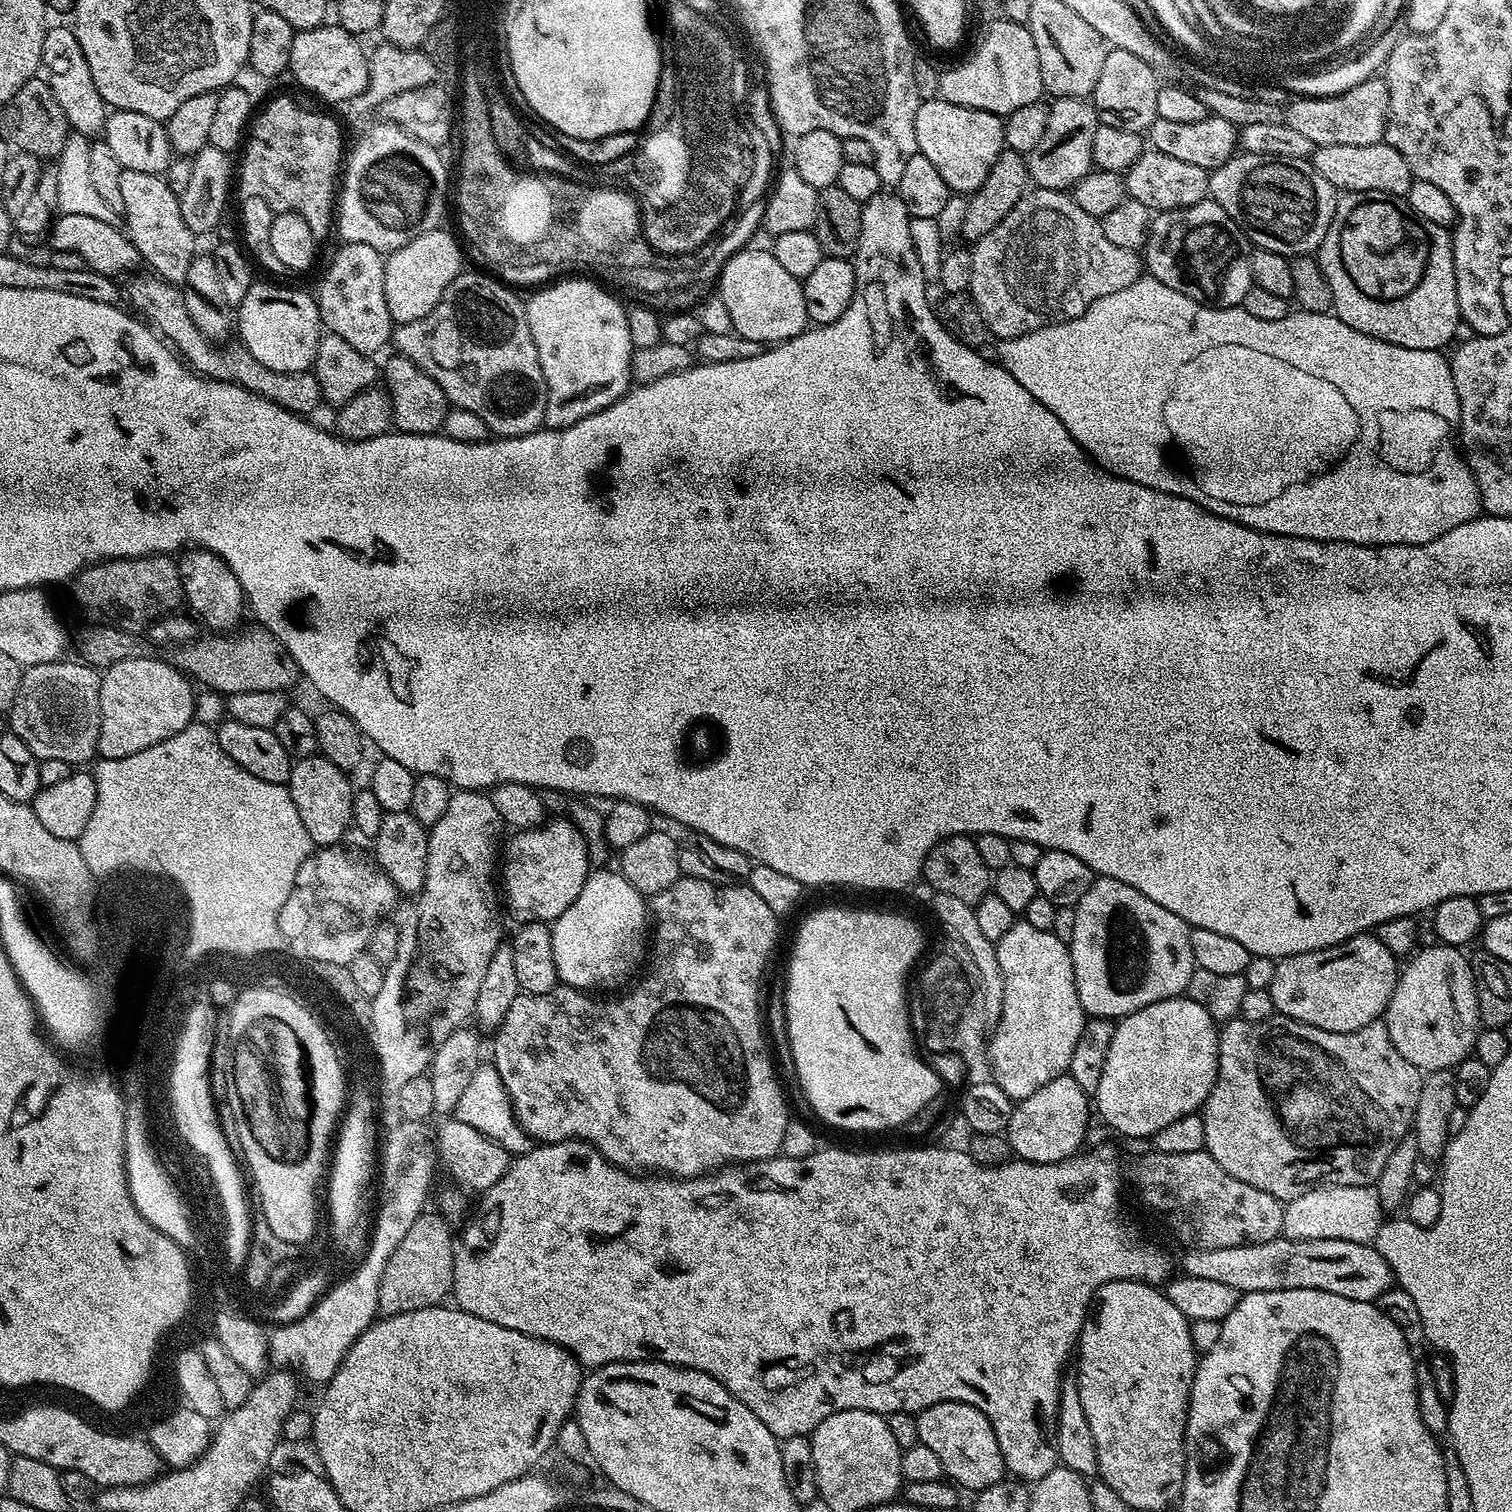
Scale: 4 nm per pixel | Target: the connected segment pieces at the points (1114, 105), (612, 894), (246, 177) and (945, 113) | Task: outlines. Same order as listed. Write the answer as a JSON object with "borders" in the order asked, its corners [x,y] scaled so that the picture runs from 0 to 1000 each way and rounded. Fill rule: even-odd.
{"borders":[[[[735,32],[731,36],[731,41],[729,41],[729,49],[726,49],[726,54],[722,60],[721,68],[725,71],[728,82],[757,89],[766,79],[765,73],[768,55],[763,47],[752,36],[747,36],[745,33]]],[[[405,574],[392,575],[386,585],[382,594],[365,611],[366,620],[367,640],[371,649],[375,653],[384,655],[407,655],[407,653],[415,653],[421,641],[424,641],[427,634],[427,619],[426,615],[429,610],[429,598],[427,593],[423,591],[411,577]]],[[[185,63],[183,66],[179,67],[175,70],[175,75],[171,77],[172,75],[169,77],[163,90],[163,95],[160,98],[161,106],[157,108],[159,128],[161,130],[173,131],[182,141],[200,142],[200,144],[202,144],[202,147],[205,149],[205,153],[208,154],[209,159],[214,160],[217,153],[219,151],[220,153],[221,151],[221,130],[224,127],[224,117],[226,114],[226,104],[229,101],[229,95],[228,98],[224,83],[218,77],[195,69],[190,63]]],[[[622,65],[612,65],[606,76],[606,97],[618,107],[628,126],[642,128],[652,120],[657,104],[665,97],[664,80],[657,75],[630,69]]]]}

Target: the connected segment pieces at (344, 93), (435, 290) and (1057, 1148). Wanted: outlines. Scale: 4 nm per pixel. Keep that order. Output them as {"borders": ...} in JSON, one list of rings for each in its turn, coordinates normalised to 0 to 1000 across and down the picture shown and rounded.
{"borders":[[[[214,16],[210,19],[196,21],[192,28],[192,38],[190,39],[191,48],[196,52],[200,58],[208,61],[216,67],[220,69],[234,67],[243,58],[244,46],[245,45],[243,34],[241,34],[239,29],[240,28],[236,24],[224,16],[220,16],[220,17]]],[[[294,153],[279,155],[274,157],[274,160],[269,160],[269,163],[255,171],[255,202],[262,214],[271,214],[289,206],[295,189],[298,189],[298,187],[300,187],[300,184],[304,182],[304,161],[298,154]]],[[[704,710],[697,713],[670,732],[665,748],[667,757],[674,767],[685,770],[699,770],[706,767],[718,759],[720,733],[721,735],[720,723],[717,722],[709,712]]]]}

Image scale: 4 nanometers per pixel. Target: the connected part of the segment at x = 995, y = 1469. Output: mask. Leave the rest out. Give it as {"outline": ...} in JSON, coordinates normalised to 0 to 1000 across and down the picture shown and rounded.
{"outline":[[[620,927],[611,931],[606,937],[608,954],[618,959],[620,967],[623,967],[625,977],[632,980],[636,985],[647,985],[657,983],[657,980],[665,978],[665,972],[657,943],[649,933],[639,927]]]}

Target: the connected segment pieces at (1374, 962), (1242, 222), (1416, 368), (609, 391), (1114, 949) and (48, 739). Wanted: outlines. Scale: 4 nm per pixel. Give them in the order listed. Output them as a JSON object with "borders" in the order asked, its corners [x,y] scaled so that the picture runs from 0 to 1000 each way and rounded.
{"borders":[[[[903,616],[879,627],[846,633],[840,655],[847,672],[872,679],[872,681],[895,683],[917,669],[927,642],[925,633]]],[[[821,101],[802,112],[800,116],[800,130],[813,142],[826,159],[830,163],[843,165],[843,168],[853,171],[864,169],[872,165],[886,130],[885,126],[869,112],[866,105],[848,105],[847,103],[827,103]]],[[[755,181],[749,188],[745,189],[745,192],[739,192],[737,194],[731,194],[731,197],[726,197],[726,200],[719,202],[717,207],[713,210],[706,212],[702,214],[692,214],[691,217],[687,217],[670,225],[661,226],[661,236],[660,236],[660,240],[668,248],[673,250],[673,253],[676,253],[676,255],[679,255],[679,258],[681,258],[681,261],[684,261],[684,263],[687,263],[687,266],[689,266],[689,269],[692,269],[692,271],[694,271],[694,274],[697,274],[697,276],[700,276],[700,279],[702,279],[702,282],[705,282],[705,284],[712,290],[715,296],[731,312],[734,312],[737,315],[741,315],[742,317],[751,320],[761,321],[788,331],[790,333],[795,334],[799,339],[806,340],[812,344],[817,344],[825,349],[829,349],[833,352],[864,356],[864,357],[882,357],[891,360],[906,360],[908,361],[913,360],[942,360],[943,358],[948,358],[948,356],[962,351],[962,348],[967,348],[979,341],[979,325],[976,321],[975,313],[971,310],[971,305],[967,303],[966,300],[962,296],[961,296],[962,297],[952,296],[954,294],[959,293],[960,291],[961,293],[961,286],[966,279],[966,267],[964,266],[964,261],[962,258],[960,240],[956,236],[954,238],[952,232],[930,231],[927,229],[914,226],[911,224],[904,222],[893,216],[890,216],[890,213],[886,212],[883,208],[878,206],[857,205],[855,209],[849,209],[847,212],[835,212],[835,210],[830,209],[829,207],[825,206],[824,204],[825,203],[823,202],[819,204],[801,204],[797,201],[790,200],[790,197],[784,197],[784,194],[779,194],[779,192],[774,192],[774,189],[771,189],[771,187],[766,187],[766,184]]],[[[377,184],[358,190],[358,193],[353,194],[348,198],[351,221],[356,231],[358,247],[361,250],[362,263],[360,280],[363,283],[374,283],[390,274],[396,274],[406,265],[411,265],[413,260],[416,259],[415,251],[418,249],[419,231],[417,226],[417,216],[413,202],[410,202],[401,193],[401,190],[396,190],[389,185],[374,185]]],[[[726,579],[721,589],[711,599],[710,620],[708,625],[709,638],[713,660],[720,673],[731,672],[743,673],[769,661],[777,661],[785,657],[788,644],[791,642],[791,634],[787,628],[787,612],[779,607],[771,599],[766,599],[758,591],[750,589],[745,583],[739,583],[733,579]]],[[[52,437],[19,440],[6,472],[7,483],[18,491],[25,503],[38,502],[48,507],[60,505],[67,483],[67,445]]]]}

